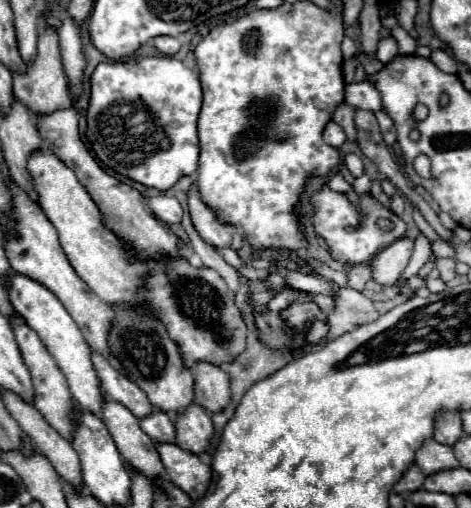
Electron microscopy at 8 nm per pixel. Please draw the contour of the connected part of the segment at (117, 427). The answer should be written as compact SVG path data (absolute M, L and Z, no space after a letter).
M105 398L101 408L101 420L111 432L117 450L127 464L133 464L137 472L145 472L145 476L149 478L163 474L163 464L157 448L153 440L139 428L137 418L131 410L127 410L121 402Z

